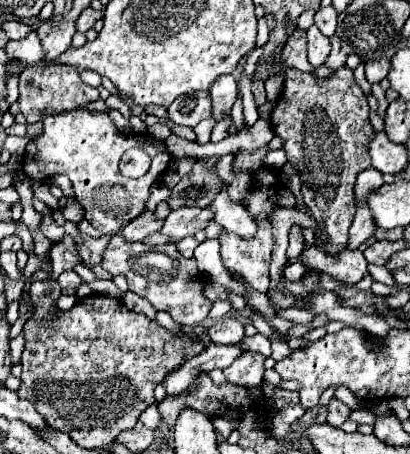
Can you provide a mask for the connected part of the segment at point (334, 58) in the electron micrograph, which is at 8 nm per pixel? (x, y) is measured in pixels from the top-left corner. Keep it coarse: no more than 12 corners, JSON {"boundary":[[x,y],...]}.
{"boundary":[[331,38],[331,54],[325,66],[337,70],[347,56],[339,50],[339,38]]}

